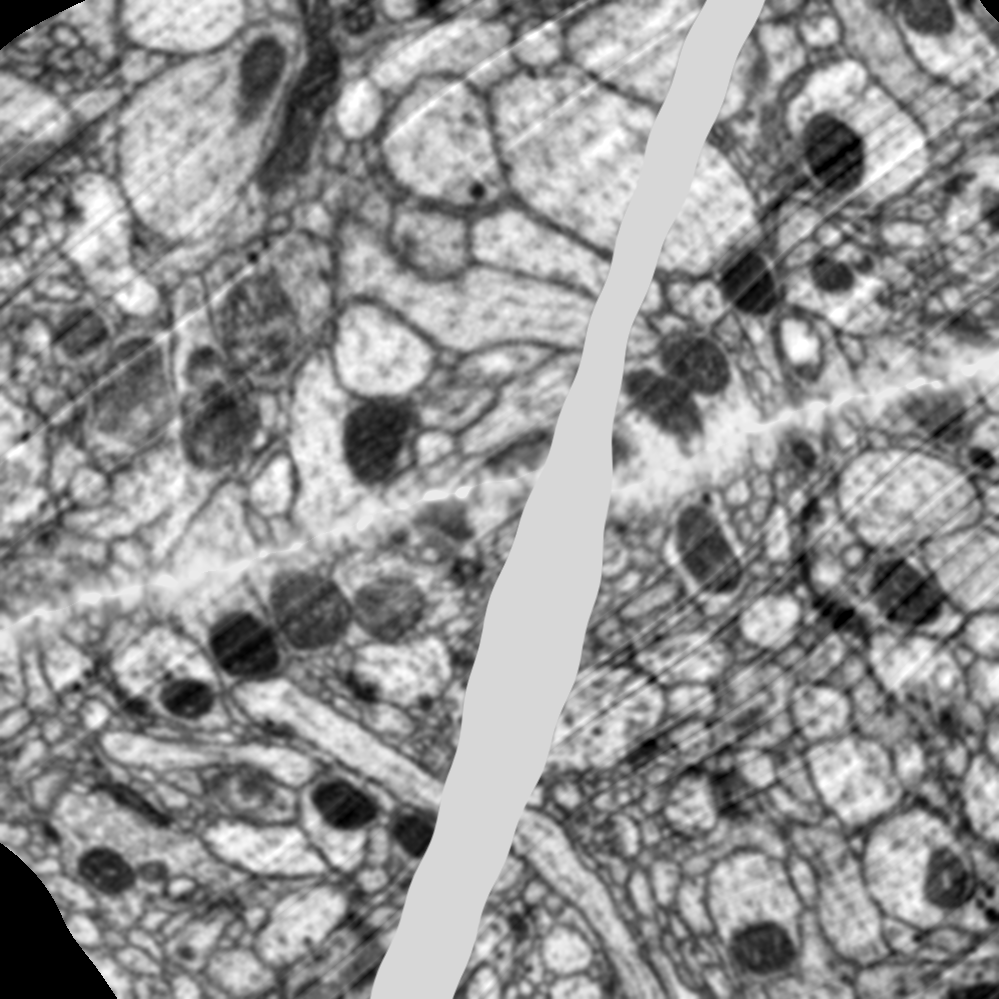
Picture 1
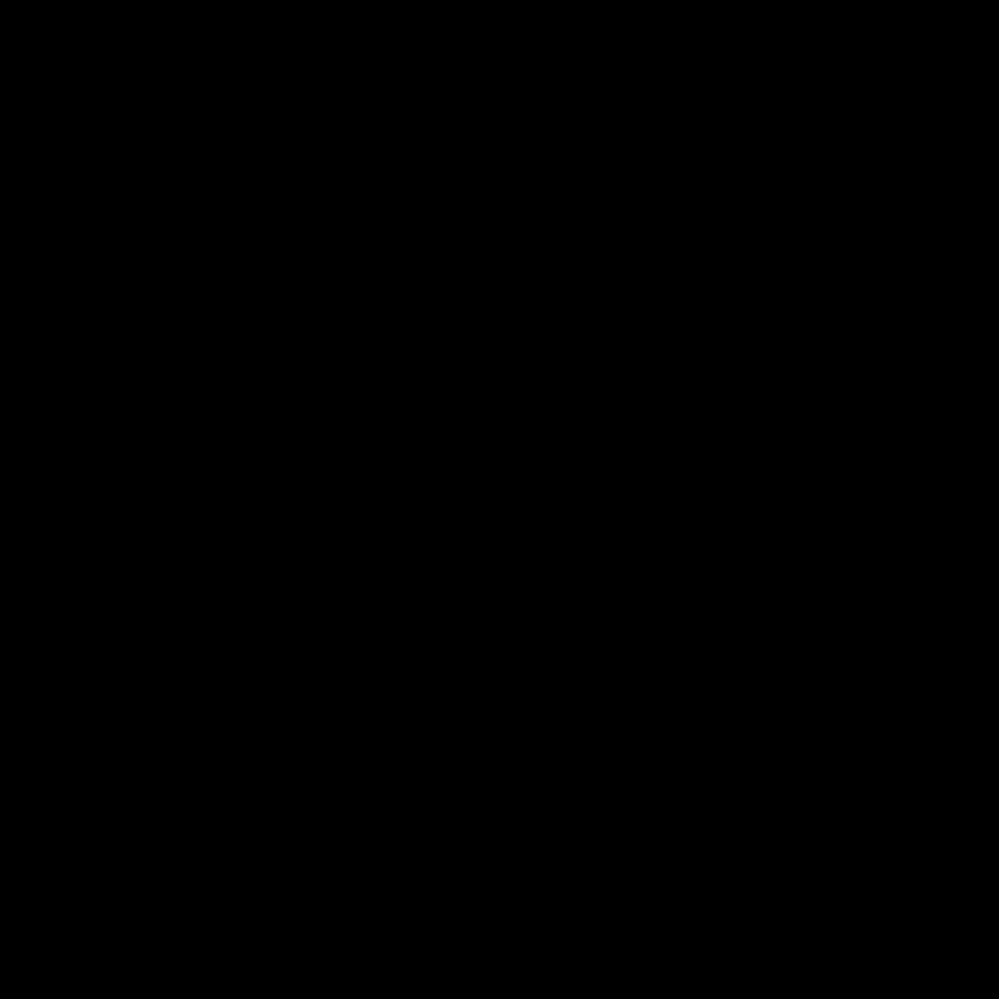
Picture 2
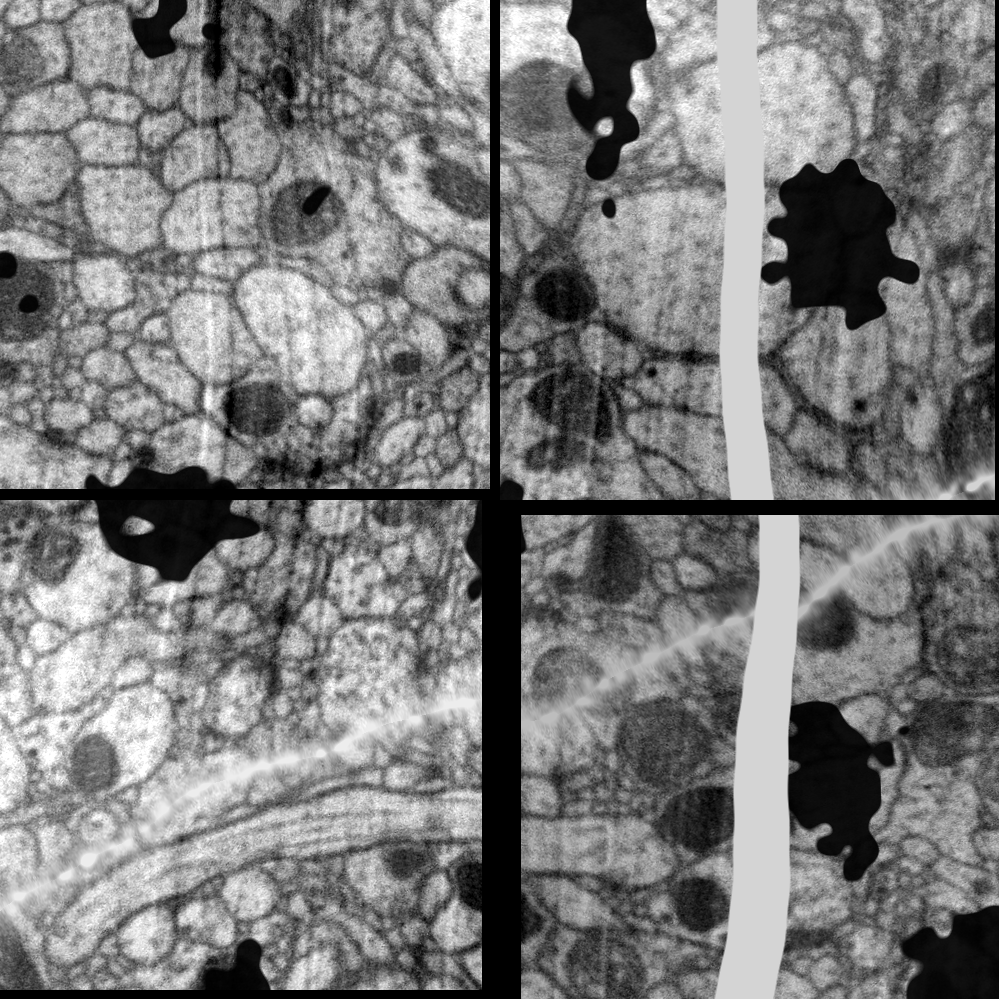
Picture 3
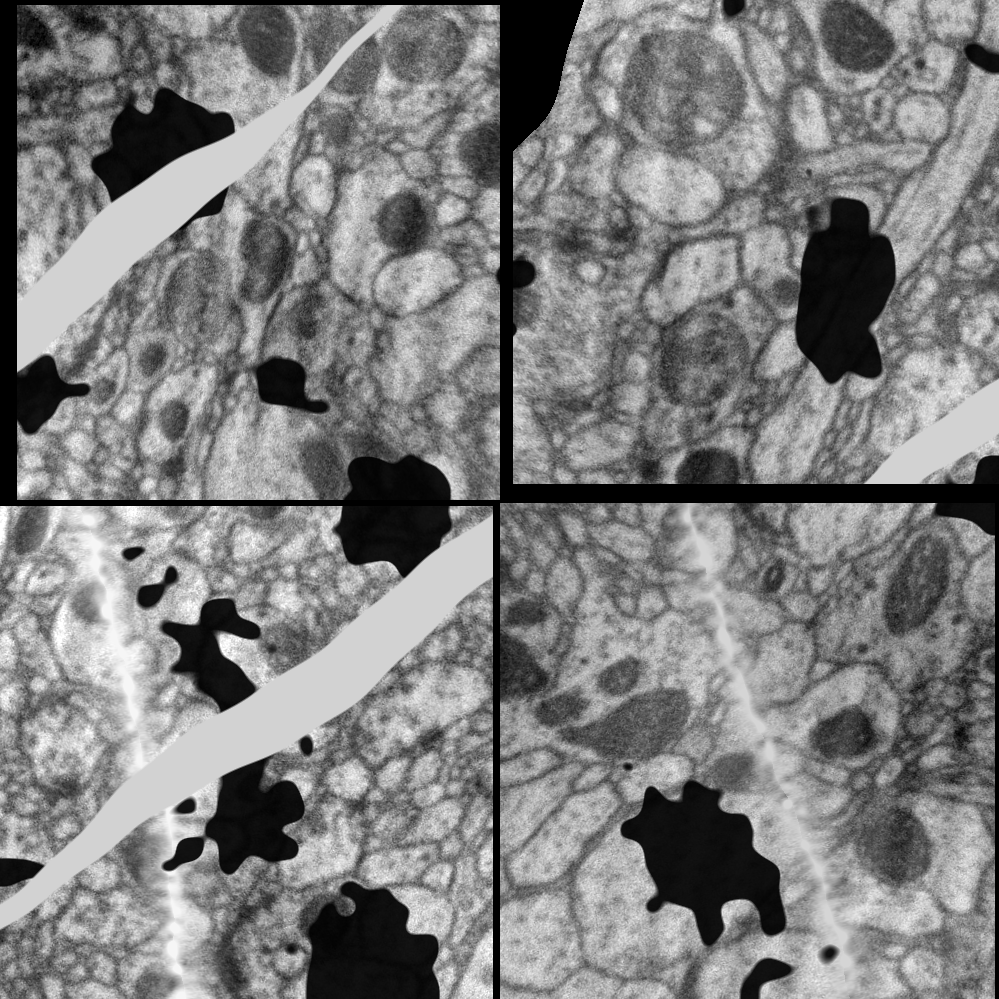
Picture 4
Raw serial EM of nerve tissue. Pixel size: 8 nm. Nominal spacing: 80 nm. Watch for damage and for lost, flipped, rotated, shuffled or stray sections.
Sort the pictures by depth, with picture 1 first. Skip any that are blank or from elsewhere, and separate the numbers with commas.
1, 3, 4

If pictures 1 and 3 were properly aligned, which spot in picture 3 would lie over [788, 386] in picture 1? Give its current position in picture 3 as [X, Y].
[473, 335]

